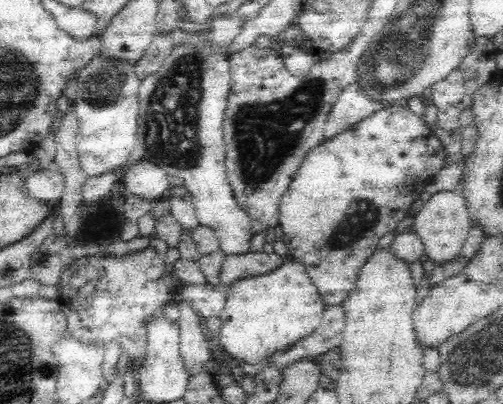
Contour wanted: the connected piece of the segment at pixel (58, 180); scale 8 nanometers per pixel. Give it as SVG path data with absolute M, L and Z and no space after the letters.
M52 167L24 178L22 188L29 198L34 198L50 208L51 202L57 202L62 198L64 178Z

